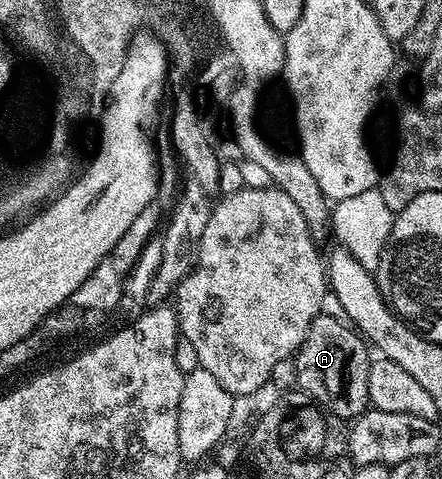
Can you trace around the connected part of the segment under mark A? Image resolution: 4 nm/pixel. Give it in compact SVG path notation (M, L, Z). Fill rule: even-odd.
M322 312L307 330L306 340L295 355L297 387L342 420L354 420L370 406L369 368L371 349L363 335L341 317Z

